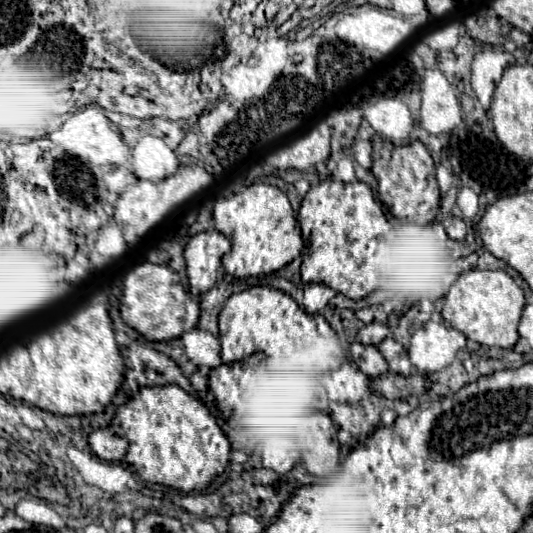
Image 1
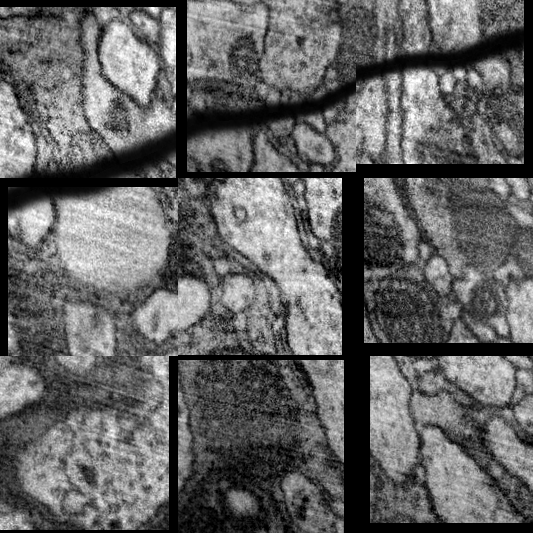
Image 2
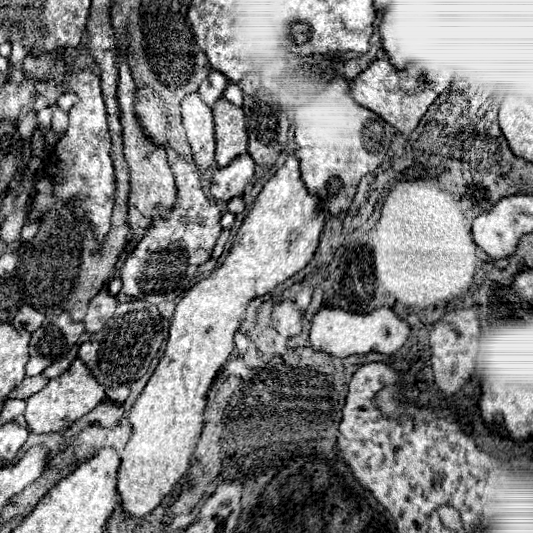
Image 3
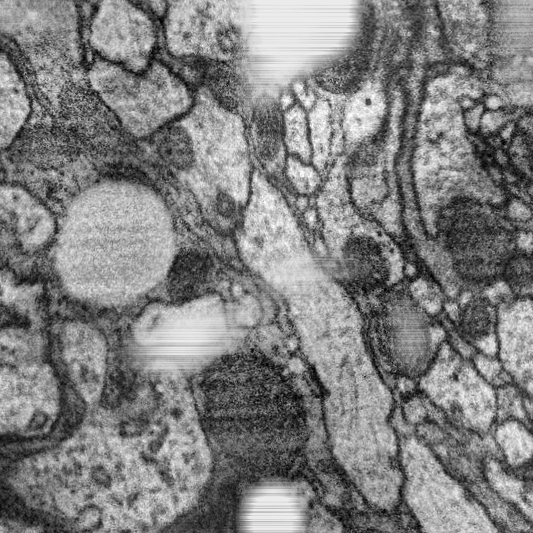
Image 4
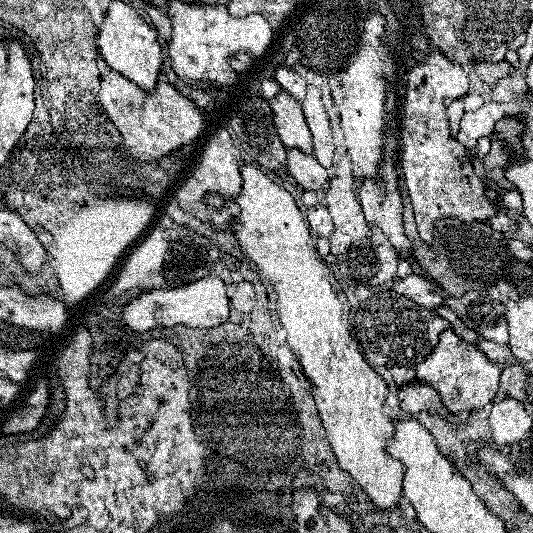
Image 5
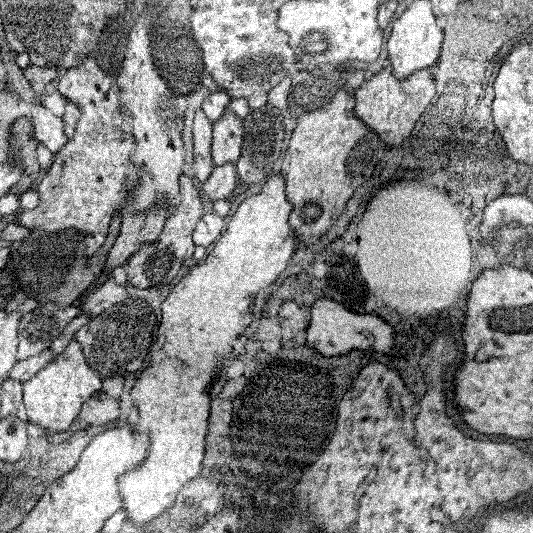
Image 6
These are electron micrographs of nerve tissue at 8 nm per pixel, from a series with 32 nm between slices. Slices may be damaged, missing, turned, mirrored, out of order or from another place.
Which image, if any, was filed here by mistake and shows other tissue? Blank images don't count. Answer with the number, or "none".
1

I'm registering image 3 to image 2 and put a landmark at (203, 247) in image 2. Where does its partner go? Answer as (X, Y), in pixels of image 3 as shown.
(324, 276)

